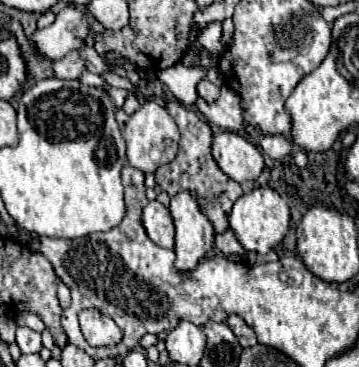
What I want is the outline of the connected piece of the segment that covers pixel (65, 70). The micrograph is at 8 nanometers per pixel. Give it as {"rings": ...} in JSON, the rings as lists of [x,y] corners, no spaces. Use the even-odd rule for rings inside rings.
{"rings":[[[71,51],[63,59],[53,63],[53,71],[55,71],[57,79],[79,79],[83,69],[85,67],[83,67],[83,61],[77,51]]]}

